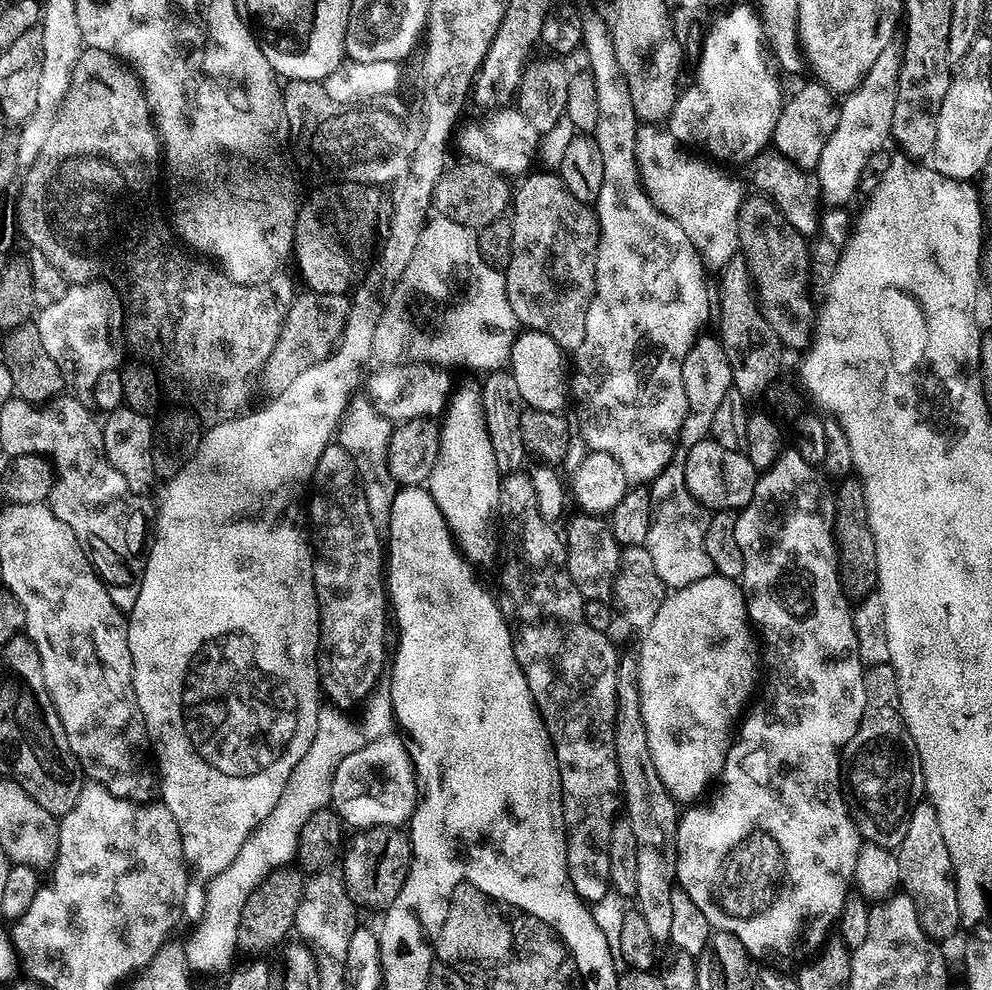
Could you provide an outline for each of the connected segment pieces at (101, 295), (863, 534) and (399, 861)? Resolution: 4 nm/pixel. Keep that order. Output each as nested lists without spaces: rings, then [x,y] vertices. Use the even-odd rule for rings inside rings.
[[[103,282],[74,284],[65,289],[50,306],[35,313],[34,323],[38,338],[42,338],[42,347],[54,360],[54,366],[58,366],[65,385],[80,392],[76,394],[88,394],[98,377],[121,367],[120,351],[123,353],[126,348],[124,306],[115,288]]]
[[[854,476],[845,477],[835,489],[835,534],[837,546],[837,568],[840,584],[853,601],[859,602],[877,591],[877,555],[873,532],[869,529],[869,510],[865,502],[864,485]]]
[[[379,824],[377,828],[361,828],[355,835],[353,840],[351,837],[347,841],[342,852],[342,879],[348,896],[357,909],[386,910],[392,905],[394,898],[398,898],[398,890],[402,890],[404,879],[408,876],[408,866],[412,861],[412,848],[408,845],[408,837],[399,827],[391,824]]]

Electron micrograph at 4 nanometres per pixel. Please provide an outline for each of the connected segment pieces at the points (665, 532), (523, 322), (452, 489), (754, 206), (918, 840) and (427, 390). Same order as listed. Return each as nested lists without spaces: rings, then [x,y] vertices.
[[[677,454],[650,482],[652,513],[650,514],[650,534],[646,545],[654,570],[662,578],[665,589],[675,590],[690,586],[692,582],[702,582],[702,578],[713,575],[710,554],[706,554],[706,526],[709,513],[703,504],[692,497],[686,486],[684,457]]]
[[[536,172],[515,185],[510,219],[514,238],[510,262],[503,273],[506,298],[510,298],[517,325],[546,334],[565,353],[575,353],[586,338],[586,310],[596,293],[600,224],[595,211],[578,202],[559,175]]]
[[[478,402],[472,404],[453,403],[442,420],[441,452],[436,460],[436,466],[428,476],[426,487],[432,493],[438,510],[442,510],[442,518],[448,523],[457,547],[464,553],[469,564],[481,566],[488,564],[498,556],[498,540],[492,537],[488,527],[493,527],[500,510],[500,485],[502,473],[494,458],[494,446],[490,446],[490,436],[484,421],[484,407]]]
[[[760,194],[753,197],[745,199],[738,214],[739,251],[749,264],[761,312],[783,347],[807,349],[814,339],[818,311],[817,305],[812,305],[812,292],[808,289],[808,283],[814,280],[809,241],[784,221],[771,200]]]
[[[921,800],[913,805],[906,836],[896,849],[901,889],[911,897],[918,910],[919,922],[925,933],[939,940],[960,930],[956,881],[952,876],[952,863],[946,842],[939,829],[938,814],[931,801]]]
[[[385,364],[377,369],[377,372],[367,373],[366,396],[388,420],[403,422],[423,416],[436,418],[445,411],[452,380],[444,373],[447,371],[443,367],[435,364]]]

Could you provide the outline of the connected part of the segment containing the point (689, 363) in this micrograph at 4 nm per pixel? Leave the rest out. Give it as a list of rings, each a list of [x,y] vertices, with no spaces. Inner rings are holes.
[[[701,334],[690,346],[682,362],[682,386],[686,386],[688,417],[682,422],[678,444],[681,449],[687,450],[698,442],[709,439],[714,414],[718,411],[722,398],[733,391],[731,362],[715,335]]]

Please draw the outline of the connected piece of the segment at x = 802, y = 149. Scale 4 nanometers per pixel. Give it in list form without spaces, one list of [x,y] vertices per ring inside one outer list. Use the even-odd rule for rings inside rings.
[[[819,82],[811,83],[785,99],[784,105],[780,107],[771,143],[771,147],[789,163],[803,170],[814,170],[818,166],[818,158],[822,158],[822,146],[826,146],[834,126],[838,126],[840,113],[833,93]]]

